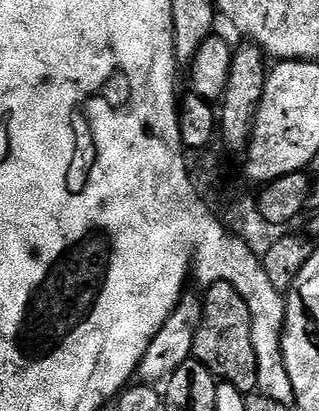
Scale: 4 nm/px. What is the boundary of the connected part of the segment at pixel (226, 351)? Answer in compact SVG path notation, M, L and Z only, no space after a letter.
M217 281L206 295L203 295L204 311L198 325L197 336L194 337L193 355L206 363L222 380L242 387L249 393L258 386L257 367L249 367L249 315L245 313L244 296L233 283Z

